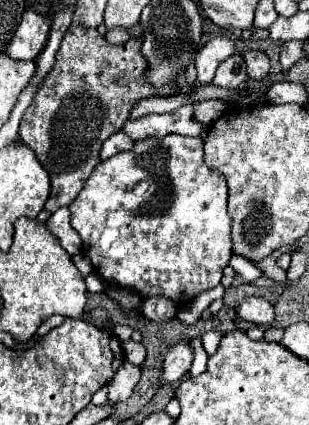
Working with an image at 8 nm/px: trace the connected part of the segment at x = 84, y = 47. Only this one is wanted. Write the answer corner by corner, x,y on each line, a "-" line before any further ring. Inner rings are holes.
71,24
63,36
55,64
41,80
33,104
25,110
19,126
19,140
35,150
51,178
51,194
45,210
55,212
77,198
93,168
101,162
99,150
103,142
123,128
139,100
179,94
177,84
155,88
145,80
147,60
141,54
141,42
143,36
139,34
115,46
97,30
75,24

